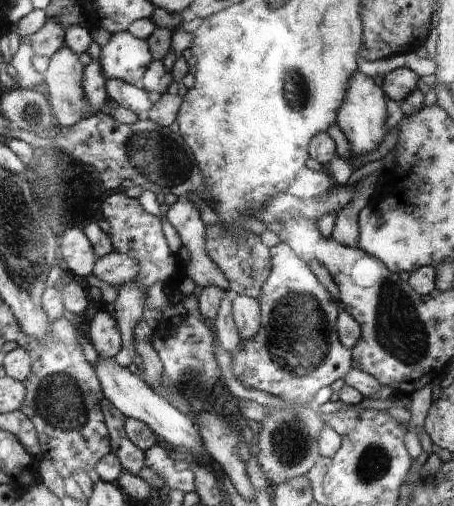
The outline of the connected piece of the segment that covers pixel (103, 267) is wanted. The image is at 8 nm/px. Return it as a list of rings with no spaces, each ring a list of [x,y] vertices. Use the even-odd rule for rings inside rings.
[[[113,251],[96,260],[94,275],[118,288],[134,281],[138,271],[137,261],[125,253]]]

